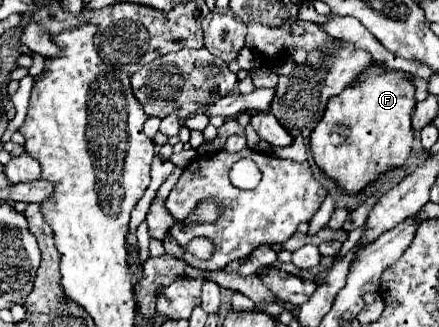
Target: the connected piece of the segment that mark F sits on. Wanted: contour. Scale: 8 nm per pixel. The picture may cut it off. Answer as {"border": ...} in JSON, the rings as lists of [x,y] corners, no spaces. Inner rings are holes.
{"border":[[[368,70],[356,86],[344,88],[342,94],[336,98],[330,98],[324,118],[320,124],[312,130],[310,134],[310,150],[316,166],[338,184],[346,194],[354,196],[364,192],[372,182],[376,182],[380,176],[388,174],[390,170],[400,168],[410,152],[412,152],[412,142],[414,142],[414,132],[410,128],[410,116],[416,106],[414,100],[414,86],[408,82],[406,72],[400,70]]]}

